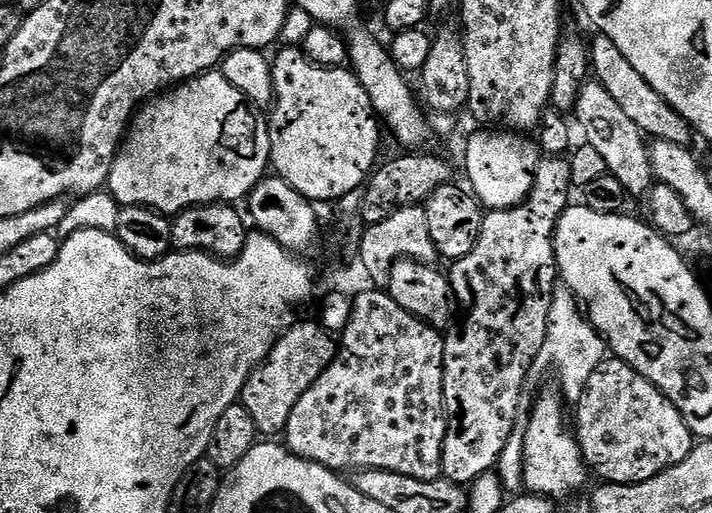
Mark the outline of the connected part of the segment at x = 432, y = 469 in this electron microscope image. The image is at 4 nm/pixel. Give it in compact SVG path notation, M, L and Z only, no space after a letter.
M371 290L356 296L352 301L352 314L349 324L346 325L339 337L338 354L334 362L322 373L298 398L298 406L294 406L294 414L290 414L290 422L282 433L288 451L303 460L327 461L333 469L352 468L351 470L390 470L394 474L406 474L410 478L419 480L439 480L442 476L442 462L444 461L444 443L448 437L448 412L444 408L444 336L437 329L426 322L419 320L414 314L402 310L398 302L384 290Z

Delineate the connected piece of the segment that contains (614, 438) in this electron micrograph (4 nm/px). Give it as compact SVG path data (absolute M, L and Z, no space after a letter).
M605 358L605 360L600 363L598 370L594 370L594 374L590 374L590 382L586 386L586 390L582 394L582 398L579 400L577 408L580 409L576 412L576 424L574 420L574 435L576 439L580 441L580 453L584 456L585 465L587 465L595 475L597 472L597 474L601 476L599 478L601 481L610 484L641 484L647 480L654 479L654 477L658 474L662 474L668 468L678 466L692 453L694 437L692 431L686 426L686 422L682 418L680 411L677 410L677 408L652 385L652 383L650 383L645 376L635 372L635 370L633 370L624 360Z

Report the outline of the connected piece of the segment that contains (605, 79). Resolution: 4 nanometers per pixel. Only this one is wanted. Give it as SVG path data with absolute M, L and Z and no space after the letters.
M596 34L593 37L590 40L591 71L606 94L610 94L610 98L622 106L622 111L630 117L630 122L634 122L634 126L638 126L638 130L653 141L665 140L691 145L694 133L686 118L682 118L682 114L678 114L678 110L674 110L674 106L670 106L670 102L666 102L666 98L662 98L662 94L658 94L658 90L654 90L654 86L650 86L642 74L638 74L638 70L634 70L634 66L630 66L626 54L622 54L622 50L618 50L618 46L614 46L608 36Z

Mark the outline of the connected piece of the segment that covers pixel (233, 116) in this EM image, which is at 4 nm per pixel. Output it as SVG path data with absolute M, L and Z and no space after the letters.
M219 71L206 72L202 76L194 76L190 80L185 80L175 85L171 90L165 91L163 94L147 101L133 115L132 123L128 126L120 150L114 158L114 166L108 175L107 191L111 192L114 199L125 208L151 208L152 211L161 213L169 218L175 216L178 212L184 212L187 208L193 208L199 204L243 201L254 190L254 186L258 186L258 182L265 179L272 158L267 123L263 119L259 120L255 114L257 115L250 101L238 90L234 90L234 86L230 86L230 82L226 82L226 78Z

